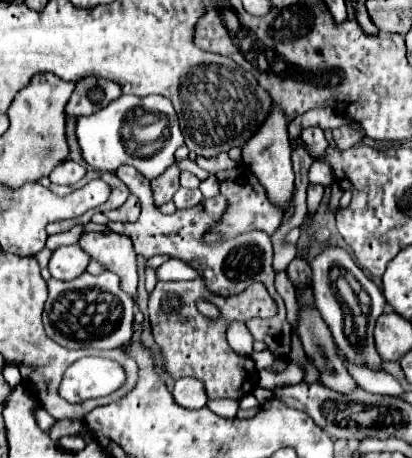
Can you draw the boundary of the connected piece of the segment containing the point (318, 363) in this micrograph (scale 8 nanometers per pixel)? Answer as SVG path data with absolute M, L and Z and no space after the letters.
M301 310L299 312L299 336L305 346L305 354L313 358L313 366L321 372L319 382L335 392L351 392L359 388L355 380L349 376L345 366L335 354L335 344L327 324L323 322L317 310Z

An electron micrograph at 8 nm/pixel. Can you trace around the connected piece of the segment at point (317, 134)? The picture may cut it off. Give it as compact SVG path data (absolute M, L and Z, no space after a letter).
M315 126L313 128L305 128L301 132L301 138L305 140L309 154L315 156L315 158L319 158L325 152L325 148L329 146L327 140L325 140L325 136L323 136L323 130L321 128L315 128Z

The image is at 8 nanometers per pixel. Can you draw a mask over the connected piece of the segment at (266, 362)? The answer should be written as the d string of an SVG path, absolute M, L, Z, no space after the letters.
M266 349L260 352L253 352L251 355L252 360L255 363L256 370L266 369L267 366L271 366L273 364L273 356L271 356L271 352Z

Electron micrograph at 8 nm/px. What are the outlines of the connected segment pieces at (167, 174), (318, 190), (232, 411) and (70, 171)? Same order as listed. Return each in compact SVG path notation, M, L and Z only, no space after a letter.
M173 164L163 172L163 176L153 180L153 198L155 204L161 206L173 198L173 194L179 190L179 166Z
M309 184L309 190L307 190L307 214L313 216L315 210L319 208L319 202L323 198L323 186L315 186L315 184Z
M218 399L218 400L209 400L207 402L208 408L223 418L231 420L235 418L237 410L239 410L239 400L233 399Z
M67 160L65 164L61 164L59 168L55 168L55 170L49 174L49 180L51 180L53 184L73 186L73 184L77 184L83 176L85 176L85 166L73 162L73 160Z

